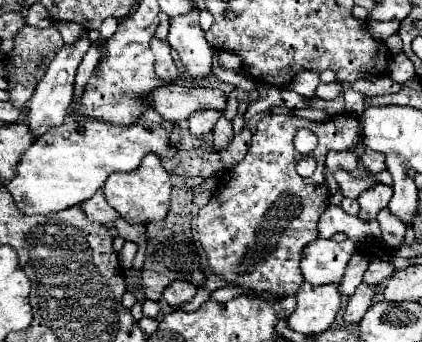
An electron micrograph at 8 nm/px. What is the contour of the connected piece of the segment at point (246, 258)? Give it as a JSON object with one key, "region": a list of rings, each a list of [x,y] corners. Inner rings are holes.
{"region":[[[336,114],[334,118],[326,122],[310,122],[298,116],[264,116],[258,122],[256,134],[252,138],[252,144],[244,156],[242,162],[232,166],[224,172],[224,176],[218,180],[218,186],[210,198],[210,202],[200,208],[196,218],[196,230],[200,236],[200,244],[208,256],[208,264],[212,272],[220,278],[224,278],[228,284],[234,284],[238,288],[244,288],[248,292],[268,292],[274,296],[296,296],[304,276],[300,270],[300,258],[302,250],[318,240],[318,218],[328,206],[328,190],[324,186],[324,156],[330,150],[350,150],[358,140],[362,128],[358,124],[358,118],[354,114]],[[298,128],[308,128],[318,138],[318,148],[312,152],[312,158],[318,162],[316,172],[310,178],[302,178],[296,172],[296,162],[300,162],[304,156],[296,152],[294,148],[294,136]]]}

